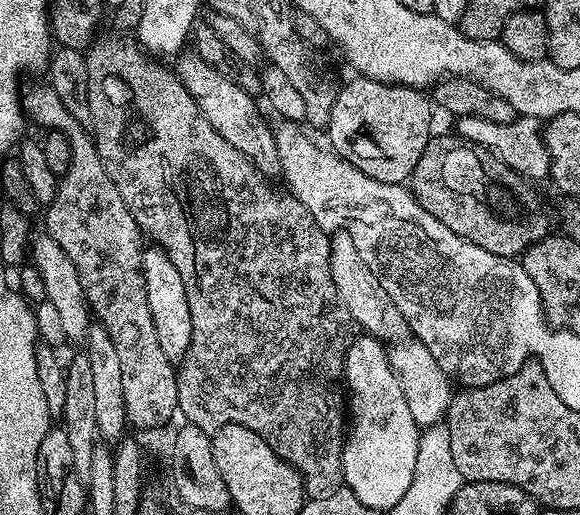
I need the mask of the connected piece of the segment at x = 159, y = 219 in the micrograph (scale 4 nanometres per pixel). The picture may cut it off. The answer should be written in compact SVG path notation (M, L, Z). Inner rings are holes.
M116 36L120 38L103 38L97 37L92 45L86 50L86 68L88 69L88 99L90 100L90 116L92 124L91 133L94 135L94 141L98 148L98 156L102 156L102 164L106 168L106 172L110 172L110 180L114 180L114 184L118 188L118 192L122 192L122 200L126 200L126 208L130 208L130 216L134 216L134 220L140 225L141 231L149 239L152 238L157 247L166 252L166 256L170 256L170 261L174 263L174 268L178 268L178 276L182 276L182 285L186 287L186 300L190 304L190 324L192 325L192 335L190 336L190 348L184 353L184 361L179 367L176 376L176 387L178 388L178 410L182 415L183 421L189 426L197 426L209 432L218 429L226 424L242 424L246 428L250 428L250 432L258 432L258 436L262 436L262 440L266 440L266 444L270 444L270 448L274 448L274 452L282 460L286 460L294 469L298 471L304 480L304 493L308 498L321 498L322 496L330 496L330 492L341 489L344 486L344 444L346 441L346 394L342 389L342 379L344 377L344 361L348 355L348 349L352 347L352 339L357 337L358 327L352 321L350 312L346 312L346 304L342 304L342 296L338 296L338 288L334 288L334 280L330 272L330 252L332 244L329 235L316 223L314 216L310 216L310 212L301 204L299 200L293 198L291 193L283 192L279 194L275 190L271 181L265 180L255 168L252 167L252 161L246 156L242 156L242 152L238 152L238 148L234 148L234 144L226 144L226 140L222 140L222 136L218 136L218 132L214 132L214 128L206 120L206 116L198 108L198 104L190 96L190 92L186 92L186 88L182 85L179 78L171 69L168 70L164 66L159 66L155 57L149 56L135 41L129 40L127 37Z

